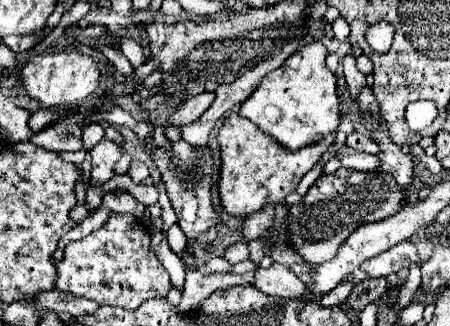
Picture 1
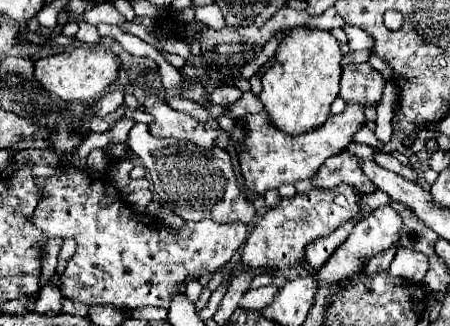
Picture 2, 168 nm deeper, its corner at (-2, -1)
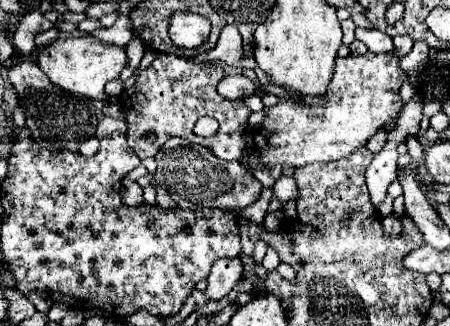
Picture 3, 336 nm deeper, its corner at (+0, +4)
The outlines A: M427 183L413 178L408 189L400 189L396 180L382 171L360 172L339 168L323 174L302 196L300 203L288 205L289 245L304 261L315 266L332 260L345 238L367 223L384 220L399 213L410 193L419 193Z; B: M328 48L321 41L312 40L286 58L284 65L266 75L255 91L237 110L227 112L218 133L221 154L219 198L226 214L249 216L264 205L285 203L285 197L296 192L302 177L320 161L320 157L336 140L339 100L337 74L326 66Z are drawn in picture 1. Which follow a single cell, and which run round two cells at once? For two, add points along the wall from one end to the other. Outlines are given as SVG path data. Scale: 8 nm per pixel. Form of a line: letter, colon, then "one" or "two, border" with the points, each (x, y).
A: one
B: two, border (237, 109), (241, 116), (285, 148), (299, 148), (330, 133), (335, 134)

